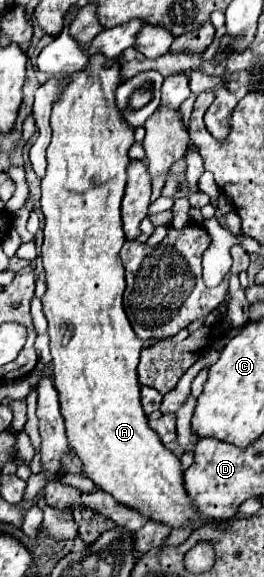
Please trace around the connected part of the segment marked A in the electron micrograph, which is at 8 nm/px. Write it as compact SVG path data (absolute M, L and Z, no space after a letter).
M101 54L91 56L89 60L91 66L71 76L71 84L65 86L59 102L53 106L53 138L47 148L47 174L41 180L41 210L45 214L41 258L47 284L41 304L49 322L47 332L51 338L53 382L59 392L69 446L83 462L81 474L93 480L97 488L111 494L117 504L129 506L153 522L161 522L169 528L189 526L191 530L197 530L217 520L205 518L197 512L197 506L185 492L181 460L161 444L159 434L147 424L147 416L141 408L141 386L137 380L137 364L143 342L133 332L123 310L125 270L121 266L119 250L125 244L125 234L121 226L121 198L127 182L127 152L135 140L133 128L125 126L113 102L113 94L119 86L119 66L103 68L105 58L101 58Z

